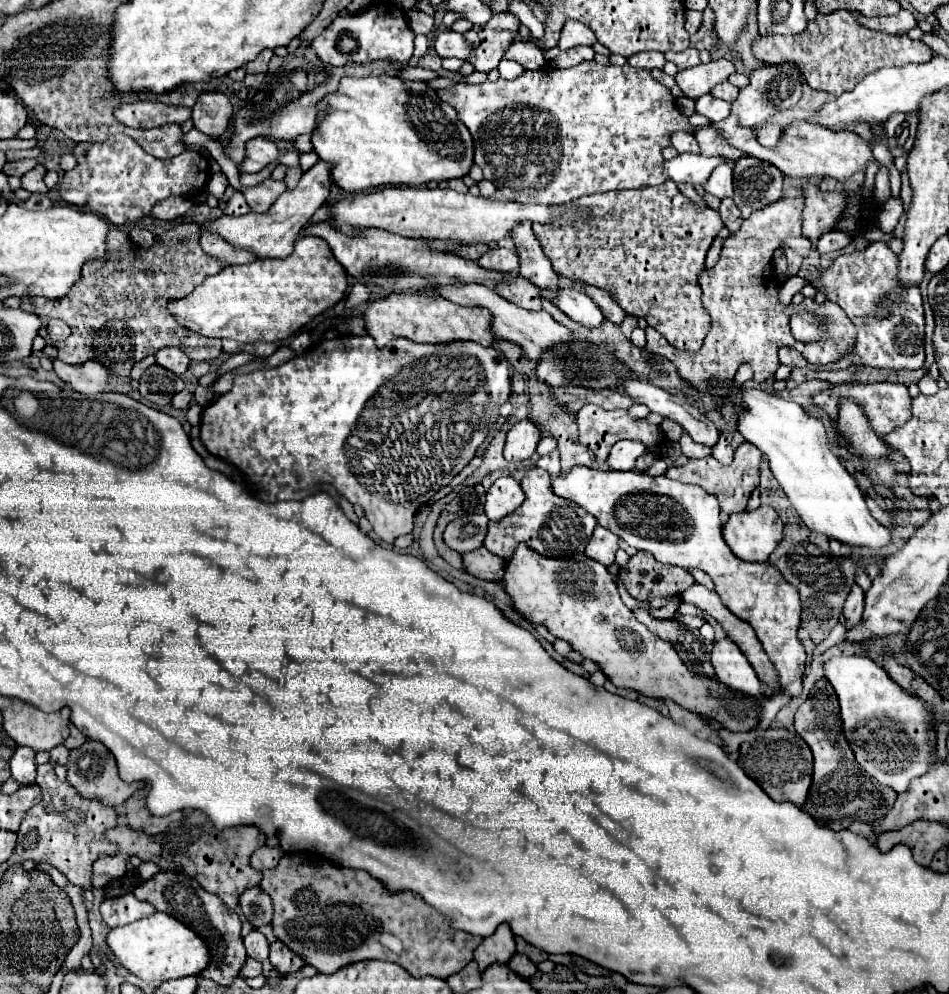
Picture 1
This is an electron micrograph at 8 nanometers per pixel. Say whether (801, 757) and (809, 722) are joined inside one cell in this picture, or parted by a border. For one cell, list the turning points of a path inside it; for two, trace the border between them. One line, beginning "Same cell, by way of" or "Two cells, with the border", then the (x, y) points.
Two cells, with the border (794, 730), (807, 742), (814, 758), (812, 784), (805, 805), (802, 807)

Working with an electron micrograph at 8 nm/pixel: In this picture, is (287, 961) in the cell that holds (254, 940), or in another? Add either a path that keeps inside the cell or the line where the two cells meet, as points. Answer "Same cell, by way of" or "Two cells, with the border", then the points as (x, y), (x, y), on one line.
Two cells, with the border (270, 944), (269, 960), (271, 961), (271, 964), (275, 967), (275, 969), (282, 976)

